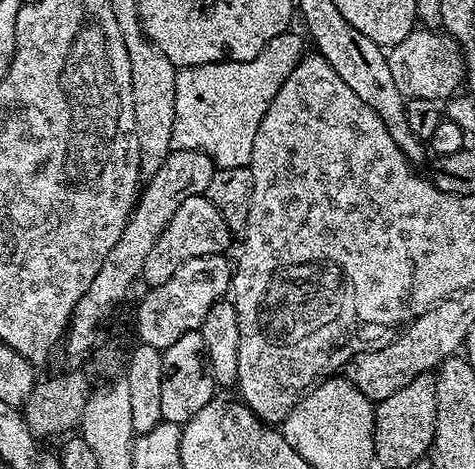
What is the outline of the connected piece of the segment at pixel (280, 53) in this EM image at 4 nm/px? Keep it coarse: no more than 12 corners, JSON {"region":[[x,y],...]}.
{"region":[[276,33],[255,59],[178,68],[173,149],[248,166],[302,59]]}

